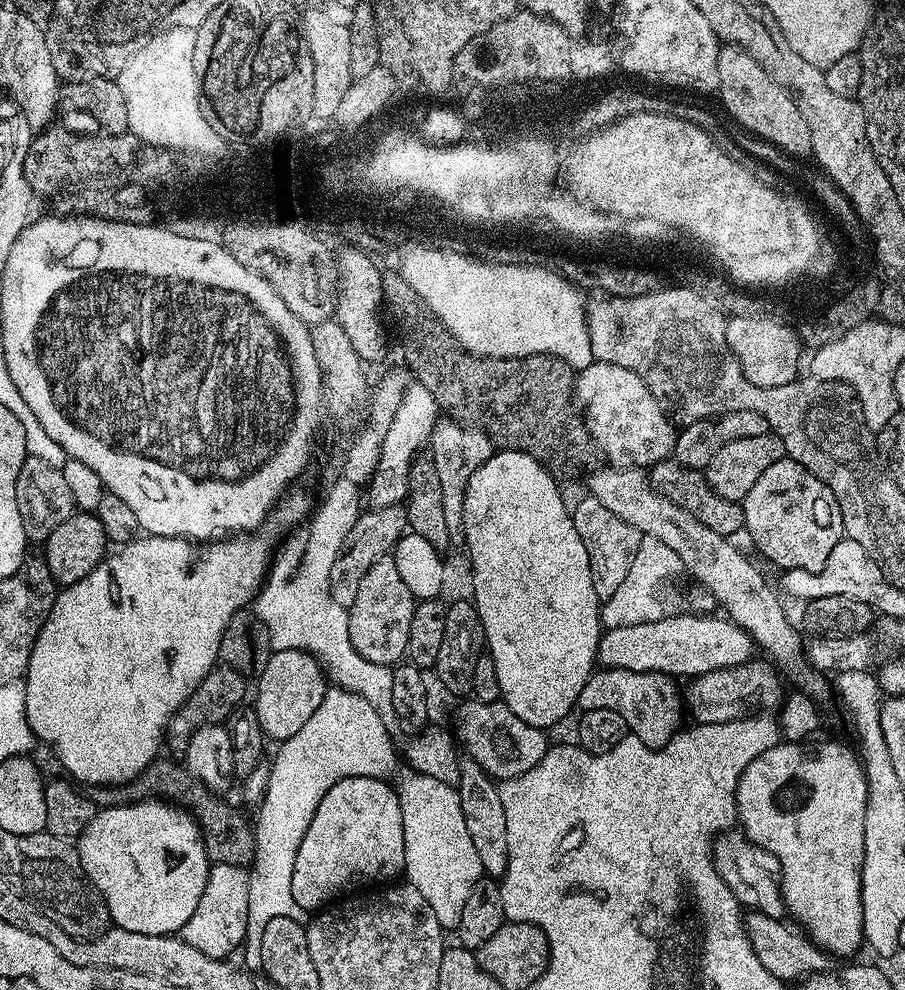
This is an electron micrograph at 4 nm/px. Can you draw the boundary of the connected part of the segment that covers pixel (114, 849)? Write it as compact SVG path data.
M154 799L141 800L139 804L127 804L121 808L101 808L97 811L96 817L88 823L83 834L75 841L75 846L80 855L82 870L86 870L88 875L88 881L106 902L111 923L122 930L134 930L134 934L158 934L159 936L171 936L179 933L186 926L186 922L190 922L190 914L194 914L194 909L202 898L202 890L206 890L210 861L204 849L204 840L200 836L200 828L191 812L186 812L174 804Z

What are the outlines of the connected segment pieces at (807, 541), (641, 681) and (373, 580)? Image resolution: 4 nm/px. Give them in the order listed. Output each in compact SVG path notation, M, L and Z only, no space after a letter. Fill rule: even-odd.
M785 458L768 466L742 503L746 536L780 570L797 568L820 572L838 542L845 539L838 498L834 498L830 486L814 478L814 474L793 460Z
M605 668L603 670L597 671L593 676L588 679L586 682L586 686L582 690L582 694L580 695L580 703L579 707L583 709L584 712L594 712L596 710L610 710L613 711L614 714L618 714L618 718L622 718L626 722L626 726L628 727L629 733L633 736L637 736L639 740L647 746L647 748L664 748L667 746L669 740L677 735L678 729L676 727L680 724L680 704L682 708L682 700L676 697L676 688L671 679L663 674L647 674L645 672L630 672L628 670L618 670L617 668Z
M391 554L378 558L370 570L366 570L366 578L358 585L358 594L354 597L352 607L348 609L350 622L350 642L354 642L354 650L366 658L366 662L395 666L405 659L410 638L410 618L414 618L417 599L412 595L410 586L402 582L402 574L398 574L398 566Z

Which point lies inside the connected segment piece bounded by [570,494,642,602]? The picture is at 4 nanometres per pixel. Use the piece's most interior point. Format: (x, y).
(612, 544)

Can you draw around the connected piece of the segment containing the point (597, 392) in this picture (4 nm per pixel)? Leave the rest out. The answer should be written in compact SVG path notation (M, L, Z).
M596 360L579 369L575 378L574 396L582 409L592 443L602 453L603 459L604 456L608 459L605 461L611 467L647 469L673 455L677 425L668 421L669 413L636 372L609 364L607 360Z

